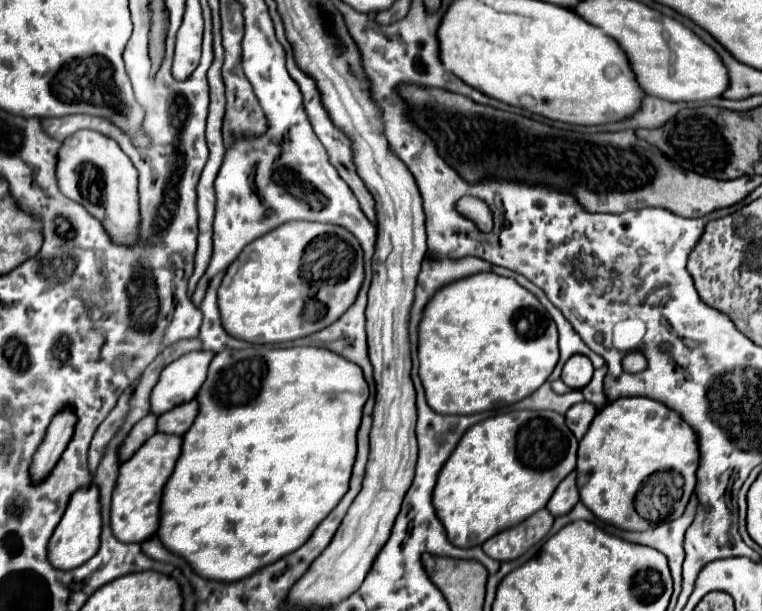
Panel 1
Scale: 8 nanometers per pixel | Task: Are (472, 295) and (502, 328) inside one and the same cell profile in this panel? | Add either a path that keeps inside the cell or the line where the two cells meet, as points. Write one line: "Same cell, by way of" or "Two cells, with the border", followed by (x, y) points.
Same cell, by way of (481, 316)

